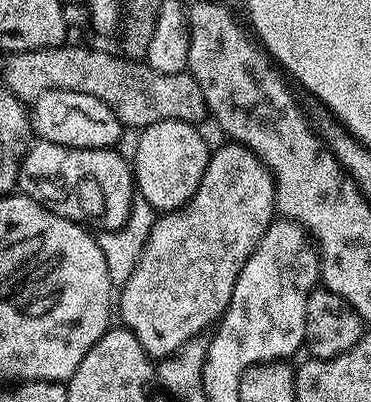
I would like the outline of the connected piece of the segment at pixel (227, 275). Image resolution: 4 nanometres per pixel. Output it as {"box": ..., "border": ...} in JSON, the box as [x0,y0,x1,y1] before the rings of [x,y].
{"box":[116,140,276,360],"border":[[[229,140],[223,143],[211,153],[210,164],[204,168],[202,182],[193,198],[176,212],[156,218],[153,234],[148,236],[135,270],[121,283],[122,295],[116,298],[116,314],[122,317],[121,325],[137,334],[140,344],[158,360],[176,353],[194,334],[209,331],[215,325],[220,312],[230,306],[234,278],[240,276],[242,263],[248,260],[267,225],[276,218],[275,179],[269,168],[249,147]]]}

